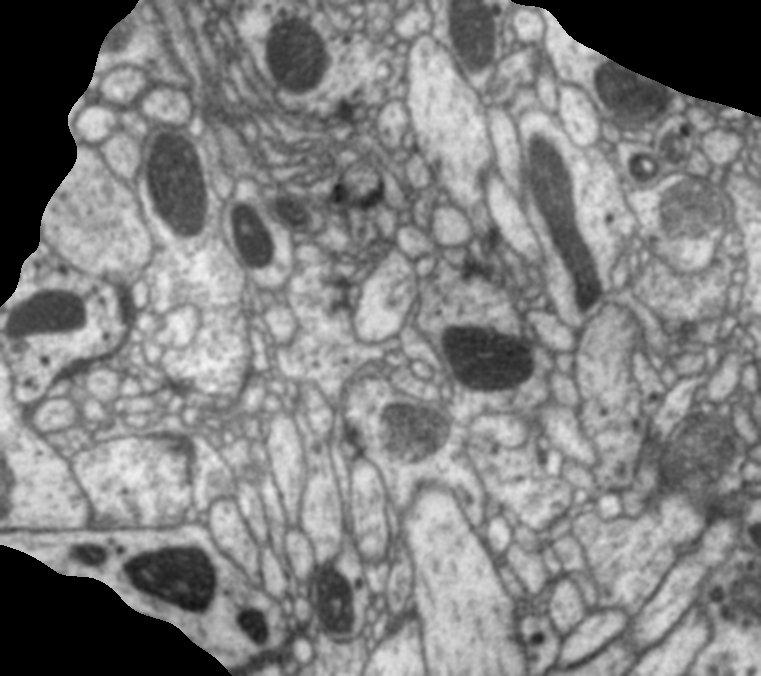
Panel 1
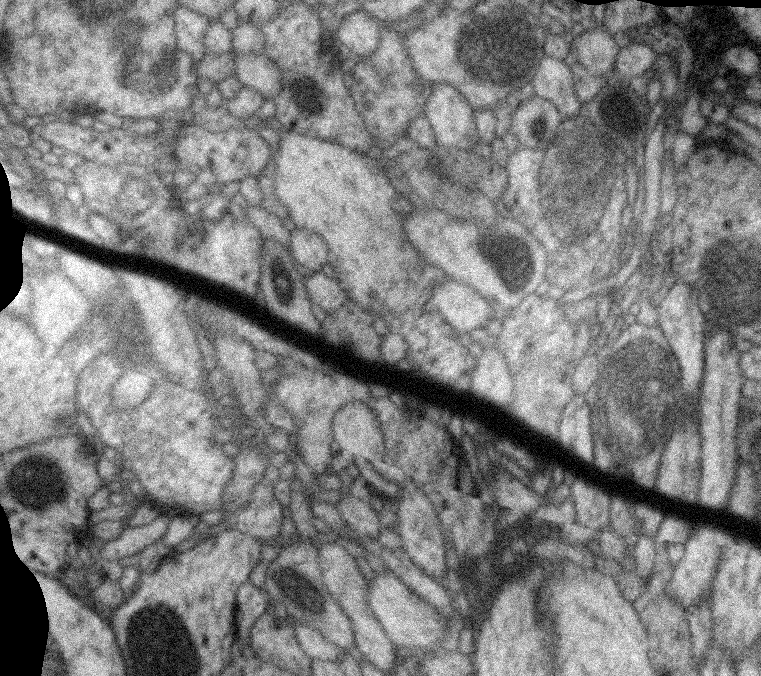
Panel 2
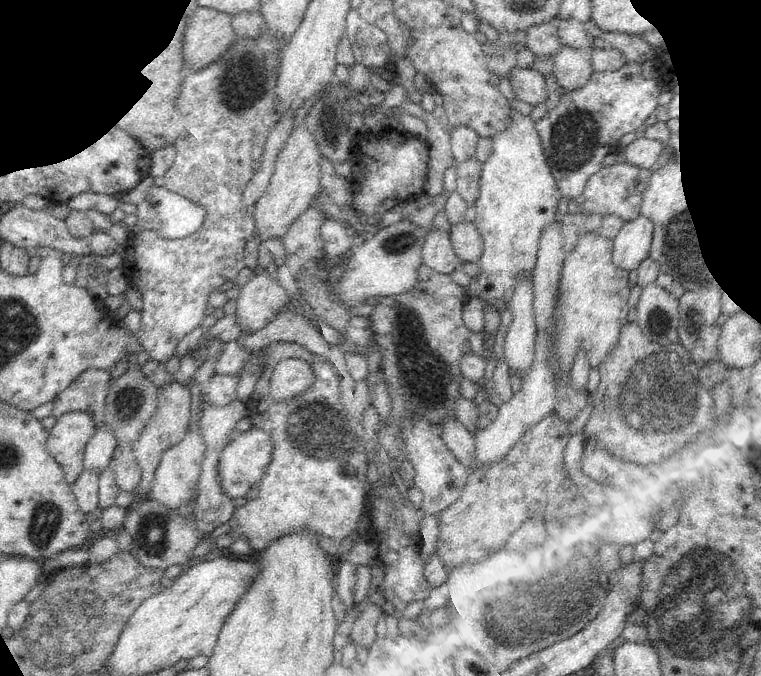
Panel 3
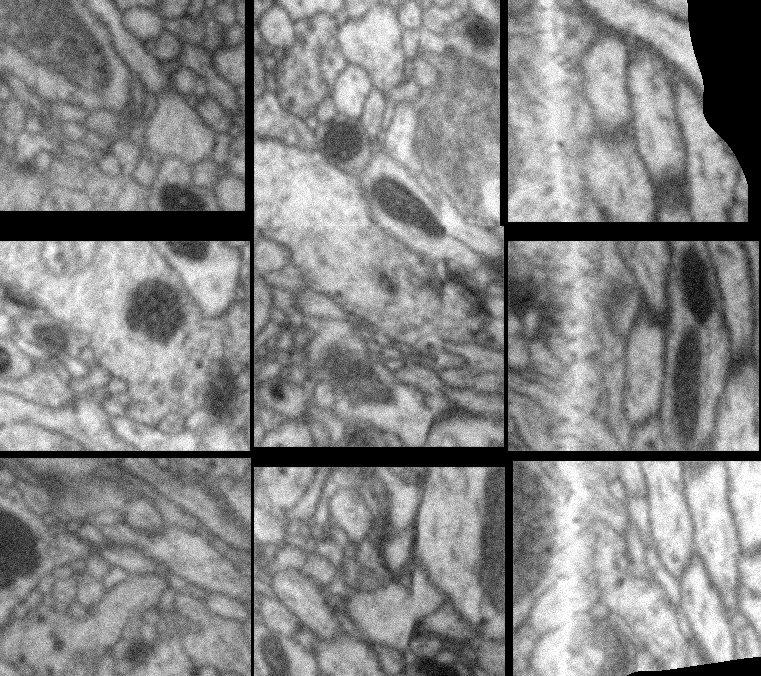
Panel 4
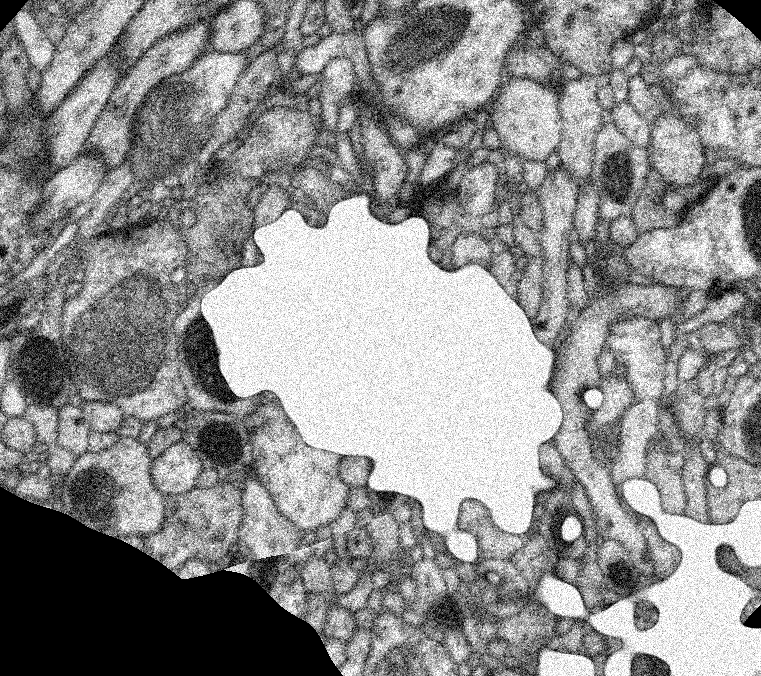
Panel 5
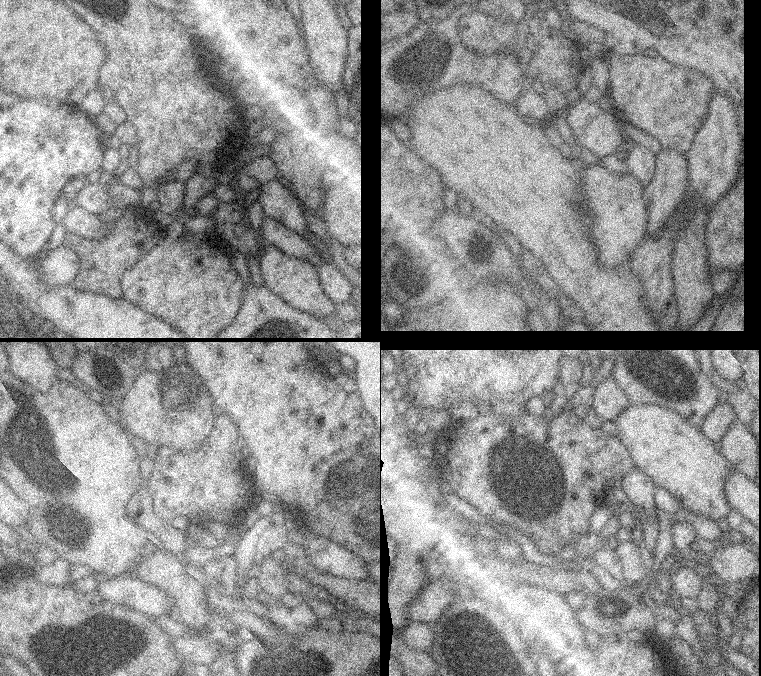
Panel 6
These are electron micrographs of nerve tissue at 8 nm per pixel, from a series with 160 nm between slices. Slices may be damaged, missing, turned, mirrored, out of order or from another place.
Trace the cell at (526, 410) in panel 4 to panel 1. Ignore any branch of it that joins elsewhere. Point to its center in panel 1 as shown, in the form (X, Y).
(604, 348)

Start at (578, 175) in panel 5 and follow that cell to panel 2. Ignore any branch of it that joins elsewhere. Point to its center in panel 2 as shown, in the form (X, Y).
(343, 577)

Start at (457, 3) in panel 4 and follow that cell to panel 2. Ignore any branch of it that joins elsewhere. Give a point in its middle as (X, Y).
(554, 80)

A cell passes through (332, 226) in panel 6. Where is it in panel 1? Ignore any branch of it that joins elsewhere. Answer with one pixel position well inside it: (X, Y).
(322, 520)

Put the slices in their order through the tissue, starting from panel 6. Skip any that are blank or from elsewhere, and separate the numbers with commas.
6, 1, 3, 2, 5, 4

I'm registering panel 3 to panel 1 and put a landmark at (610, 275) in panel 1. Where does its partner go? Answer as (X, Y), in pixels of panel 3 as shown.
(566, 395)

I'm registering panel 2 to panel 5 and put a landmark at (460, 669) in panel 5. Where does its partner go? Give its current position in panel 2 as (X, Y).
(117, 120)

